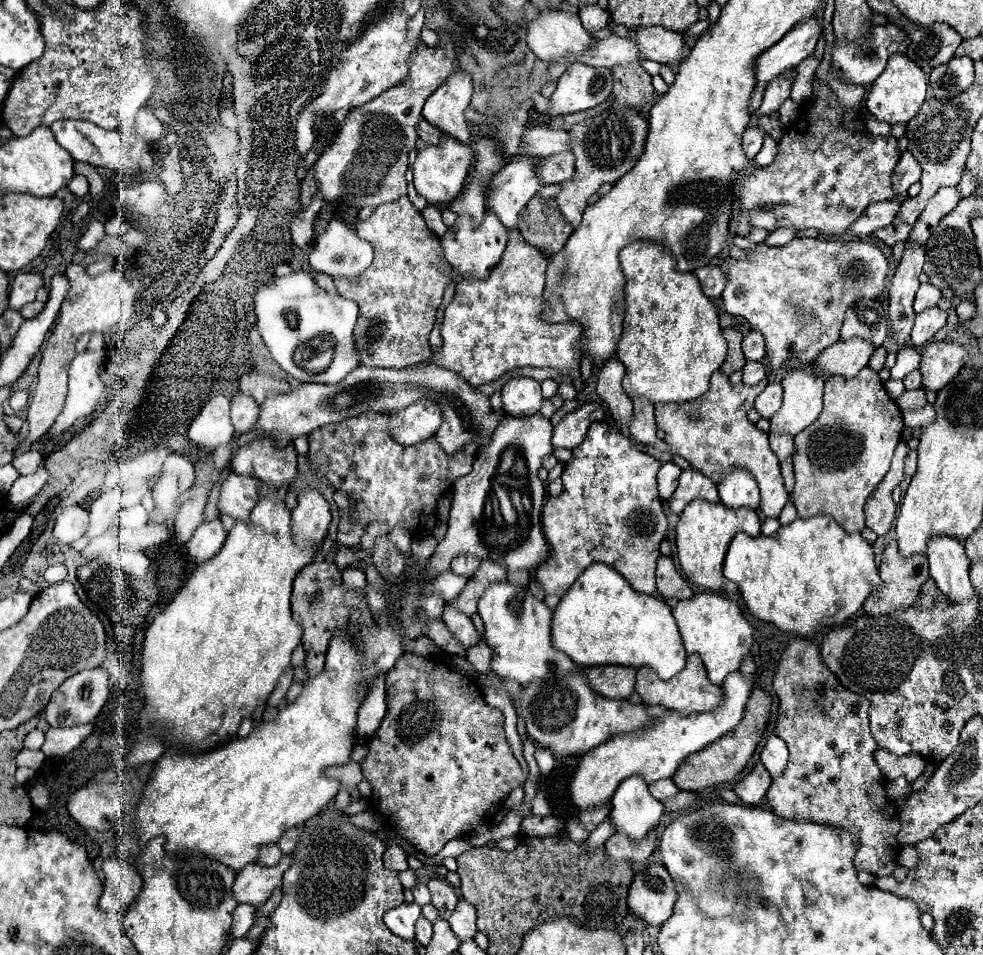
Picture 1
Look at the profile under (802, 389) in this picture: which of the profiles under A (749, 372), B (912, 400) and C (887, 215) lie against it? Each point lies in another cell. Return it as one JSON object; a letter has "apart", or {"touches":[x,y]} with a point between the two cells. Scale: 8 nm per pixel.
{"A":"apart","B":"apart","C":"apart"}

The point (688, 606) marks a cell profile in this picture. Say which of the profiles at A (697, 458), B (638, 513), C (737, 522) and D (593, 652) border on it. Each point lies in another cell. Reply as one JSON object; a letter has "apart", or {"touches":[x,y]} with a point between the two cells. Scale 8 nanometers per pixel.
{"A":"apart","B":"apart","C":{"touches":[718,593]},"D":{"touches":[678,631]}}

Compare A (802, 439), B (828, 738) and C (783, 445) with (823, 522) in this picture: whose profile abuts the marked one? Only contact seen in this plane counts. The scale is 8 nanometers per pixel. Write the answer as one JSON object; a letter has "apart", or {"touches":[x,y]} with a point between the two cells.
{"A":{"touches":[835,522]},"B":{"touches":[803,637]},"C":"apart"}

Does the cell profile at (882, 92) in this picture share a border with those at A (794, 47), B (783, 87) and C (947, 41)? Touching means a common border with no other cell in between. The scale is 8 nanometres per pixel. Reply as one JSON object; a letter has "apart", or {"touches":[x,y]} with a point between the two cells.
{"A":"apart","B":"apart","C":{"touches":[913,61]}}

